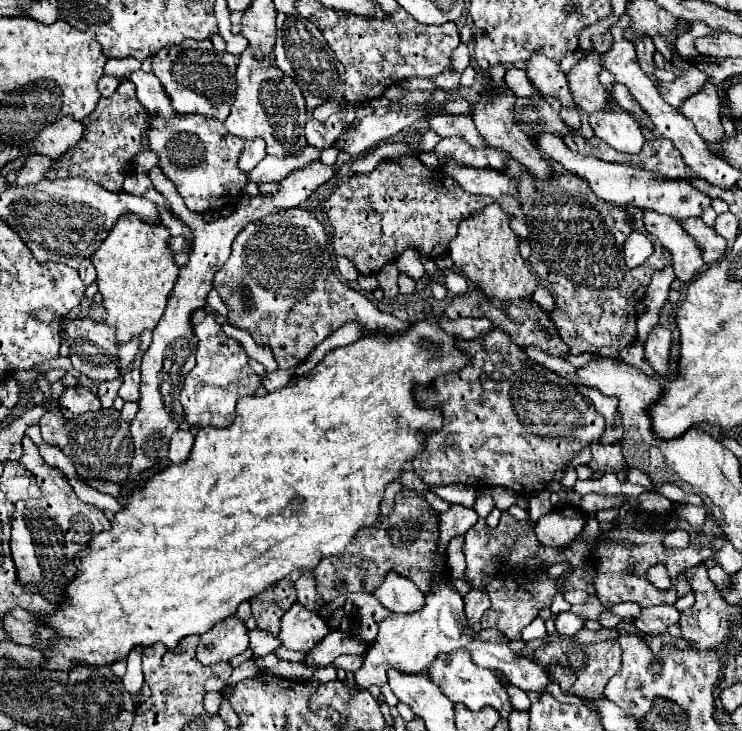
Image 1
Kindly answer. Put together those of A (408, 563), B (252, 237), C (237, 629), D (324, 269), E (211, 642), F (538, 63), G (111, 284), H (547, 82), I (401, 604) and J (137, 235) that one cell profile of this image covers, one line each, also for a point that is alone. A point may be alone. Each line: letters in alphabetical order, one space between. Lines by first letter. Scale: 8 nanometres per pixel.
A
B D
C E
F H
G J
I

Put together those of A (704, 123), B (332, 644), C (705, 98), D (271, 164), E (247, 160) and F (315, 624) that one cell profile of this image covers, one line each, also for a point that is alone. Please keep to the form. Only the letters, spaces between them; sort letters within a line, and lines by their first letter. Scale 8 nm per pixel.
A C
B
D
E
F

